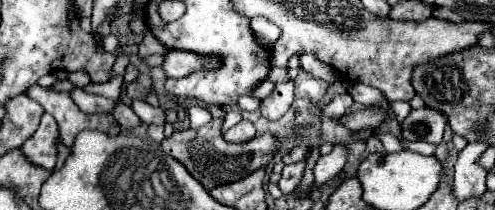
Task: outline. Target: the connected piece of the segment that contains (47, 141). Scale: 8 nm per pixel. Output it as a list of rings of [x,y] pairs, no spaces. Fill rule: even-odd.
[[[45,113],[41,117],[41,125],[39,129],[23,143],[21,151],[39,167],[45,169],[53,169],[55,167],[55,159],[57,159],[57,147],[61,143],[61,135],[59,135],[59,127],[57,121]]]

